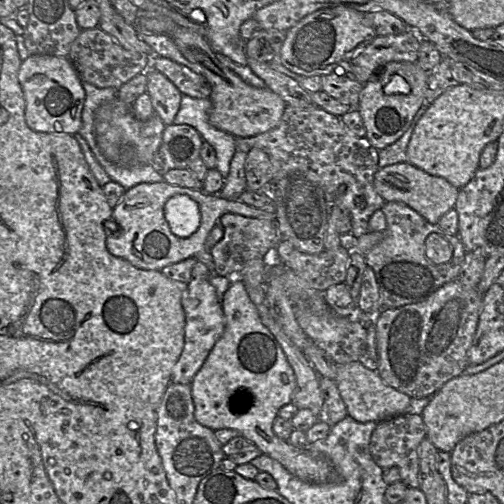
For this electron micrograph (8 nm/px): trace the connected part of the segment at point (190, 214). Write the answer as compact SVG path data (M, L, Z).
M175 195L164 205L164 218L174 235L186 238L192 235L200 223L198 205L187 195Z

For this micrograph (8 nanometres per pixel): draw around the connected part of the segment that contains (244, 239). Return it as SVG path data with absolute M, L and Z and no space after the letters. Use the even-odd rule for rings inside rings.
M225 213L218 223L223 228L223 236L209 250L214 263L213 274L218 276L228 277L232 272L240 272L247 262L263 258L266 252L280 241L275 221Z

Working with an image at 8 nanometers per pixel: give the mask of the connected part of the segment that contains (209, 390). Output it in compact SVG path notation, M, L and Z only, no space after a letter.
M241 280L230 282L220 304L225 318L224 330L190 383L195 420L213 432L220 429L236 431L262 454L279 462L291 475L302 481L325 484L335 480L335 471L326 458L313 455L306 448L294 447L273 433L272 425L278 410L292 401L295 375L282 348L261 322Z

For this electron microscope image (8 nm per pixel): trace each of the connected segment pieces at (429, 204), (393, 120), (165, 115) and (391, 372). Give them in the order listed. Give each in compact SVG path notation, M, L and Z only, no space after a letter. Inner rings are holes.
M407 161L378 168L374 174L373 184L385 202L403 203L431 224L436 224L445 213L454 208L459 192L459 189L446 179L430 175Z
M389 62L378 74L367 81L359 97L356 109L359 111L363 125L365 127L365 138L377 150L381 150L398 140L408 129L415 114L425 101L428 85L424 89L422 83L416 80L414 69L419 66L417 62ZM394 75L402 77L410 87L408 94L391 94L384 93L384 86L390 82Z
M148 69L146 93L151 99L154 113L165 126L173 124L182 94L174 84L162 73Z
M457 280L448 282L424 301L387 309L375 316L378 359L375 370L384 383L411 399L431 397L443 384L462 374L468 366L467 352L478 325L482 297L477 288L466 288Z

